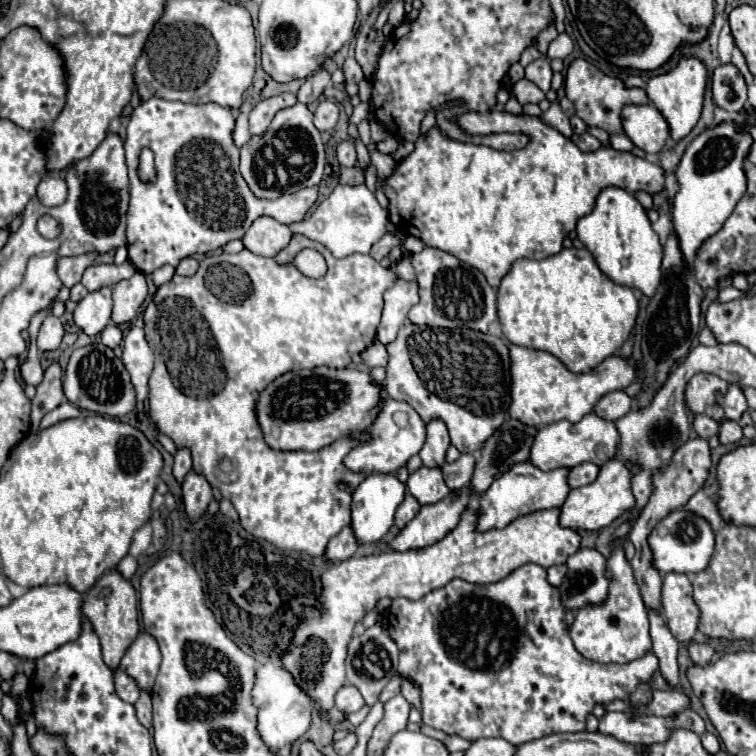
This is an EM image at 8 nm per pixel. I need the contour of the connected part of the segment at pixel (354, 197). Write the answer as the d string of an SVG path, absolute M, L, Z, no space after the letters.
M338 184L334 192L316 208L316 212L310 218L292 224L290 228L296 234L302 234L310 240L324 244L336 258L344 258L350 254L370 254L372 244L384 236L386 222L388 222L388 212L380 208L378 200L364 184L354 188Z

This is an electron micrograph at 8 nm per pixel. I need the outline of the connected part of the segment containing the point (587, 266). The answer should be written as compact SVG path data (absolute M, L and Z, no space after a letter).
M568 248L546 260L516 260L498 290L498 318L508 342L554 354L570 372L590 372L608 356L614 356L628 340L638 316L638 300L632 288L612 282L586 248Z

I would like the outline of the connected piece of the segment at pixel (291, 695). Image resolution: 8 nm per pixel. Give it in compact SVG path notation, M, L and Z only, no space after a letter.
M264 664L256 672L252 698L254 706L258 706L258 732L272 750L280 750L282 746L296 742L306 734L306 730L312 724L312 712L316 708L316 702L304 692L304 688L300 688L292 680L290 672L284 666Z

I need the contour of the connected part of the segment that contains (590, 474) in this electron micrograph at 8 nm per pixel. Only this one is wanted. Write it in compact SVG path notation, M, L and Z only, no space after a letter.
M584 462L584 464L578 464L576 468L572 468L572 470L570 470L570 476L568 476L568 482L570 482L570 486L572 486L572 488L580 488L580 486L588 486L588 484L592 484L592 482L596 480L598 472L600 472L600 466Z

